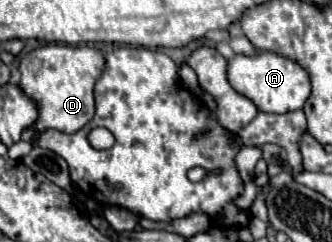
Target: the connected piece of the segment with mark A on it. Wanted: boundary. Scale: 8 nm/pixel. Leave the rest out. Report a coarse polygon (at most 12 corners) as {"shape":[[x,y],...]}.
{"shape":[[269,51],[229,59],[229,85],[263,113],[297,111],[301,65]]}

